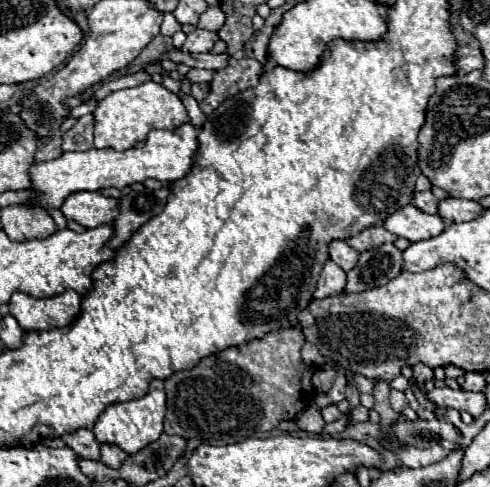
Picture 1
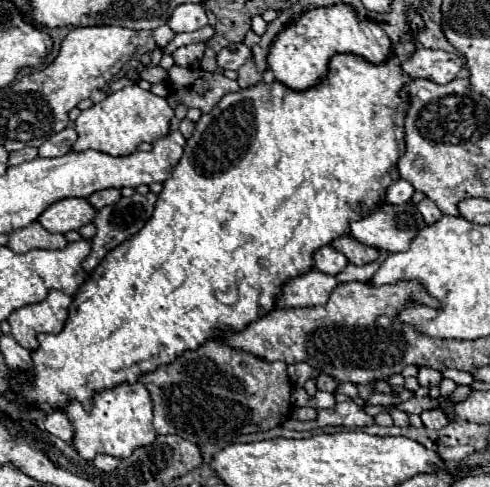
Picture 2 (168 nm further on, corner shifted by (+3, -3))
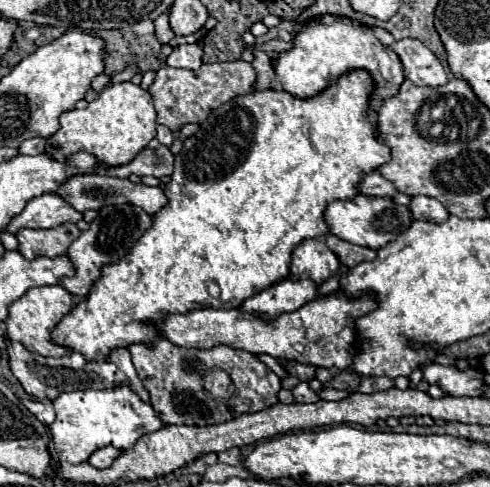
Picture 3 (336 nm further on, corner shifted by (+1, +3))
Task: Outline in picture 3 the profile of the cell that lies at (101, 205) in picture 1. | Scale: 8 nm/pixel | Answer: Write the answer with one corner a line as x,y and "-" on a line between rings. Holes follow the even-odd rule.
52,193
52,195
42,195
32,199
24,207
24,211
10,221
6,231
16,233
22,227
50,229
62,223
76,223
80,219
82,219
82,213
78,213
64,197

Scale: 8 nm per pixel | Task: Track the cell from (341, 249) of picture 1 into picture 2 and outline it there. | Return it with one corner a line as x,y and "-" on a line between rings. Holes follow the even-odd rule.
330,245
320,247
314,253
314,269
324,271
328,275
338,275
346,265
348,265
348,259
342,253
334,251

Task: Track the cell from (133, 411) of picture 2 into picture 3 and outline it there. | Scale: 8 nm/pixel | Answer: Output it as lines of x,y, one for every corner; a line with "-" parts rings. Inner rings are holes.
120,383
110,389
84,389
62,393
58,399
54,399
54,409
56,421
54,425
50,425
54,437
50,445
50,455
54,457
54,461
58,461
60,453
60,459
70,461
74,465
88,461
88,457
100,447
112,445
120,451
126,451
138,441
140,435
164,427
162,421
158,421
152,405
142,401
138,393
126,383

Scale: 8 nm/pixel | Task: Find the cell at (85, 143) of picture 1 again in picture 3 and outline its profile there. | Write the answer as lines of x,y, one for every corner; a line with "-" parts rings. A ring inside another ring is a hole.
34,137
34,139
24,141
18,151
22,155
38,155
38,153
44,153
44,147
46,147
46,139
44,137

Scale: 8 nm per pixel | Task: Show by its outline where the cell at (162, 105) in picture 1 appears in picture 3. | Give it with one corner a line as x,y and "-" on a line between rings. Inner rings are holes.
116,83
104,89
86,109
60,115
60,129
46,143
46,153
64,161
70,153
88,151
104,165
124,165
132,161
156,137
156,111
152,95
134,83

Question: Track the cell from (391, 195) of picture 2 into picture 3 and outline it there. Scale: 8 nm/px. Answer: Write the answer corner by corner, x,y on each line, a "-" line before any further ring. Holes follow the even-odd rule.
378,171
368,173
360,183
358,189
362,195
372,195
372,197
394,197
398,193
396,185
382,177

